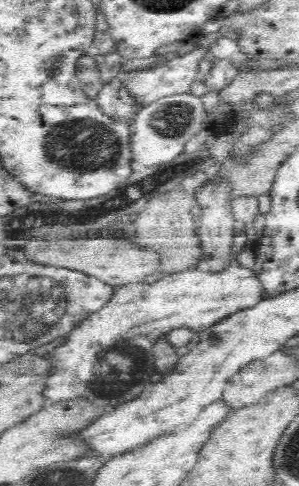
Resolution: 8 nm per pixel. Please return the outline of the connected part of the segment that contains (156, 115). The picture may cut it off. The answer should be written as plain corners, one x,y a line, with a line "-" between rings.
192,91
174,93
147,105
141,105
136,118
132,122
129,136
131,154
144,166
168,162
184,153
185,144
202,130
205,130
205,110
202,98

